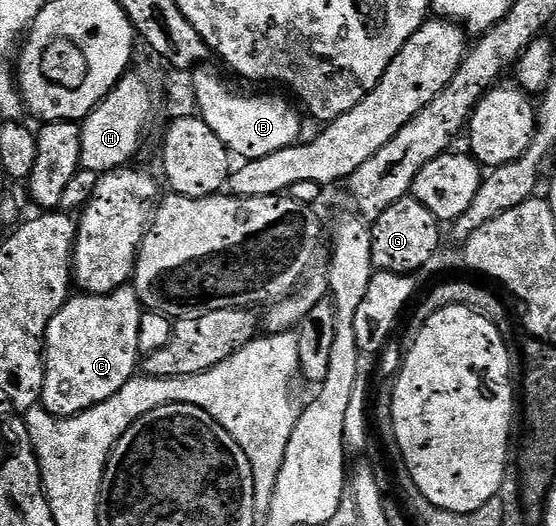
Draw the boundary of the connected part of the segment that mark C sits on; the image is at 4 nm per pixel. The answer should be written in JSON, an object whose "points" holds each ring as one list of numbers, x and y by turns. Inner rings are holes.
{"points":[[135,288,115,289,113,293,85,293,69,296,64,306,50,319,44,336,44,390,40,405,52,416,74,417,114,395,132,377,137,376,140,353,140,328,145,310]]}

